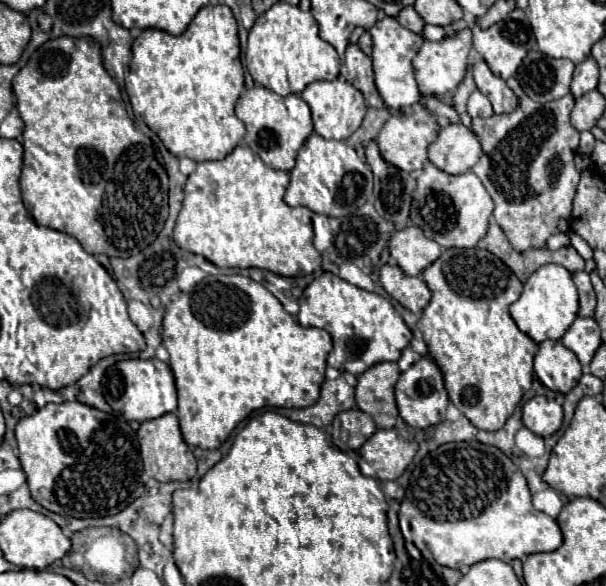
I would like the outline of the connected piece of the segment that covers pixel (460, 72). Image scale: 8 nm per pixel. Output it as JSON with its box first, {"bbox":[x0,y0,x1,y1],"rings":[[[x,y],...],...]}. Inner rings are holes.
{"bbox":[412,29,472,97],"rings":[[[462,29],[454,37],[446,37],[444,41],[438,41],[438,43],[424,41],[424,45],[420,47],[418,55],[412,61],[420,93],[434,95],[434,97],[446,97],[450,91],[454,91],[466,75],[470,49],[472,49],[472,31],[470,29]]]}

